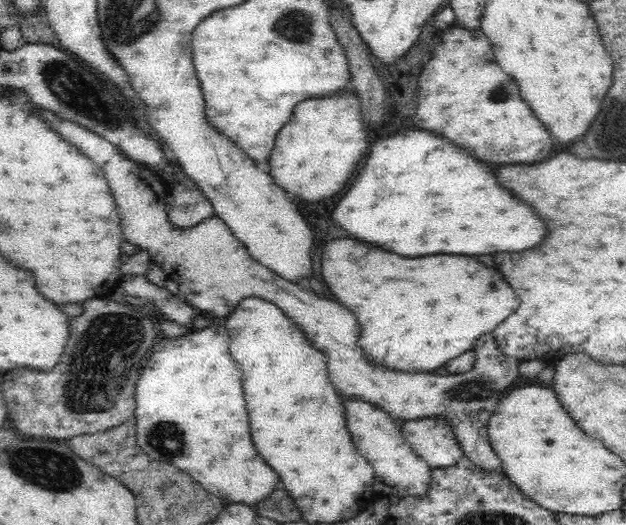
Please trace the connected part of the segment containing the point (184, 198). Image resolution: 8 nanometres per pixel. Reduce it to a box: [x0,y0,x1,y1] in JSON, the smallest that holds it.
[164,182,214,231]

